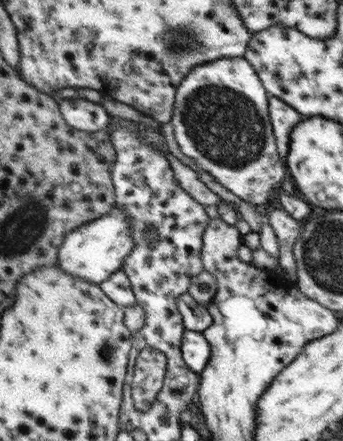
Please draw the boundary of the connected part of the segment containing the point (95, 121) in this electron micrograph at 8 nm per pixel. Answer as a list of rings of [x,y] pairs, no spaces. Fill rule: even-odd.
[[[59,99],[59,107],[64,121],[79,131],[105,130],[112,119],[103,105],[85,99]]]

